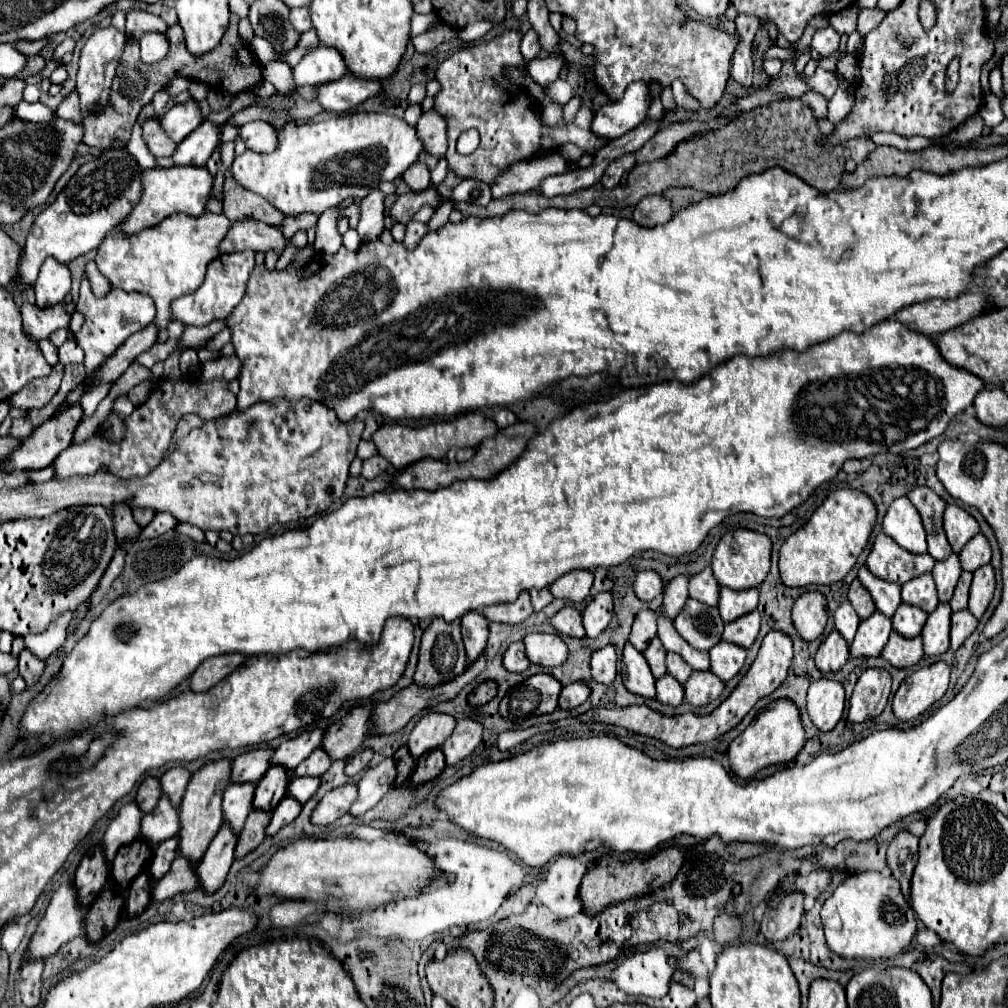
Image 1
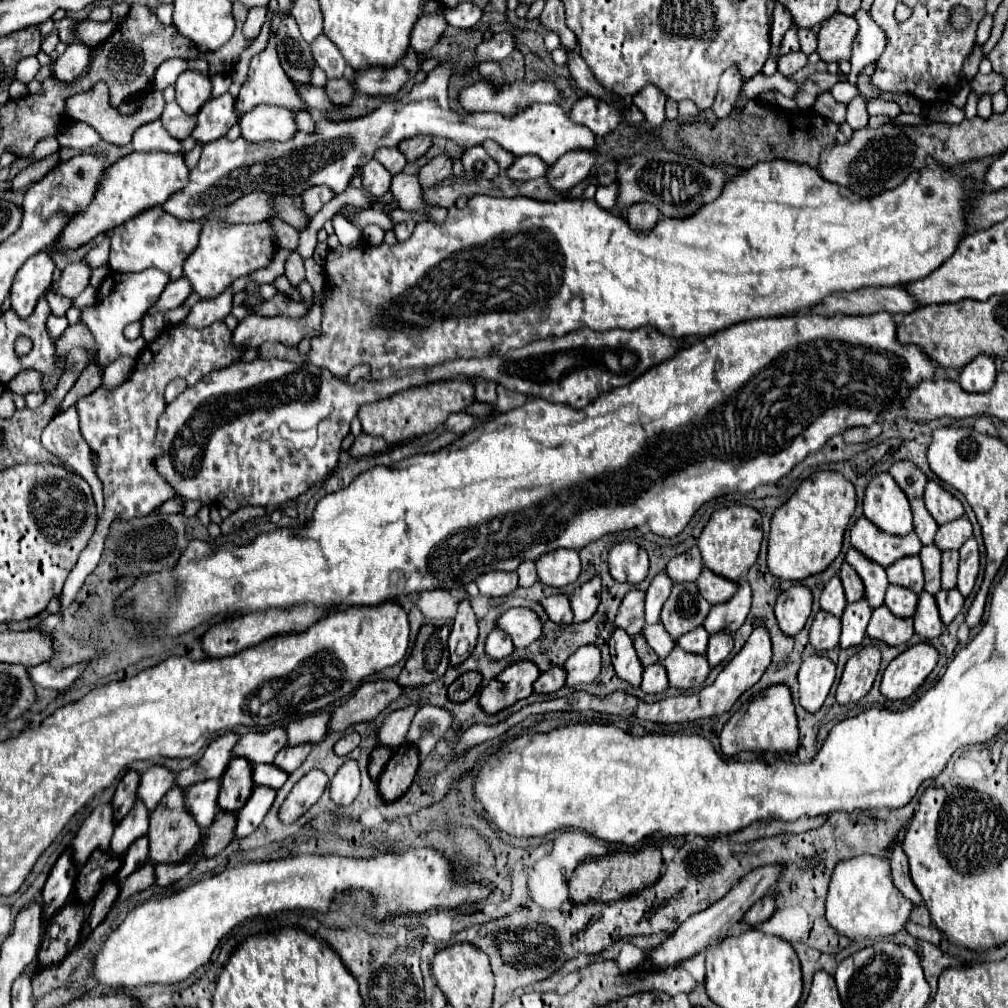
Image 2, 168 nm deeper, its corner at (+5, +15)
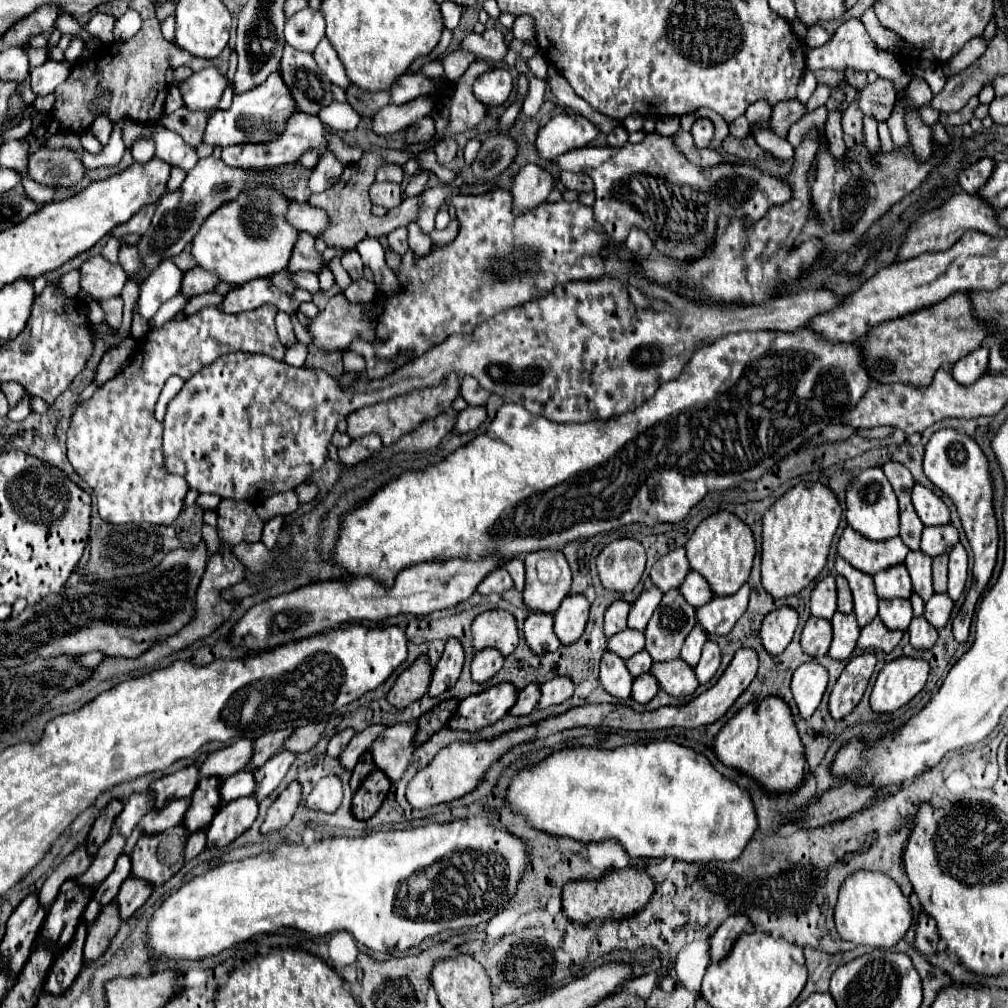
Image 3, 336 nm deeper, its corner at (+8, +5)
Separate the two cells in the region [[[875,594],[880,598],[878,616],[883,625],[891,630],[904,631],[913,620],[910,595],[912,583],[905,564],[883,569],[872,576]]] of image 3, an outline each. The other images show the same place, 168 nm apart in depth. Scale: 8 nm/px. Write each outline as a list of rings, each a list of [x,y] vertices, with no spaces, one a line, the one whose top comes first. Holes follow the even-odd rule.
[[[905,564],[883,569],[872,576],[875,594],[880,599],[903,598],[912,595],[912,583]]]
[[[903,598],[880,599],[878,616],[883,625],[888,629],[907,633],[911,620],[914,617],[911,602],[909,601],[909,599]]]

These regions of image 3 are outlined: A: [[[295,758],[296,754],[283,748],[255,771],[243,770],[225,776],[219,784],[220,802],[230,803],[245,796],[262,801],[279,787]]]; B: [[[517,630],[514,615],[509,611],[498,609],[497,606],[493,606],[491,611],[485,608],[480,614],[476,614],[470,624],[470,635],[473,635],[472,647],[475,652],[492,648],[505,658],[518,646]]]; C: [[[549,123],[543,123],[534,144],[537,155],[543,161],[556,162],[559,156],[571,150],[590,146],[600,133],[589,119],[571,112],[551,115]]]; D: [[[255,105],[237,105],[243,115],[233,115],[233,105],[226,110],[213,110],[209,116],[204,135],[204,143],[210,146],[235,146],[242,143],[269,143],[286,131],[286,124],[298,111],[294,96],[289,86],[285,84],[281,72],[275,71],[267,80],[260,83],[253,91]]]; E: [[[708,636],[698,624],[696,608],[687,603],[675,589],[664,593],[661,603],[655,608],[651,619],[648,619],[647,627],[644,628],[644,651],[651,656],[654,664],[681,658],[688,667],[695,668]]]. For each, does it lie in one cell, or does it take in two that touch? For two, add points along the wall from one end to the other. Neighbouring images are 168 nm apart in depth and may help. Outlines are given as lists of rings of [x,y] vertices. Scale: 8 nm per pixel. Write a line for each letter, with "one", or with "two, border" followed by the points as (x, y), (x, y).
A: two, border (252, 771), (251, 777), (255, 783), (252, 795)
B: one
C: one
D: one
E: two, border (697, 623), (682, 642), (679, 652), (680, 657)

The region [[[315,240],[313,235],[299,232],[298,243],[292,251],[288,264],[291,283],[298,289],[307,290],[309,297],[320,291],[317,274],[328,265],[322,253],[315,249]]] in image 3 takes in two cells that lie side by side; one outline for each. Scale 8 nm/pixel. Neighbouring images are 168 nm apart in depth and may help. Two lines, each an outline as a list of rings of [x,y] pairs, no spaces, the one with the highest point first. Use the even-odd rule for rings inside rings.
[[[299,232],[298,243],[288,264],[288,272],[312,271],[321,273],[323,267],[327,267],[328,262],[323,258],[322,253],[315,249],[316,238],[306,232]]]
[[[312,271],[289,272],[289,277],[291,279],[291,283],[293,283],[295,287],[307,290],[309,297],[320,291],[318,276],[315,273],[312,273]]]

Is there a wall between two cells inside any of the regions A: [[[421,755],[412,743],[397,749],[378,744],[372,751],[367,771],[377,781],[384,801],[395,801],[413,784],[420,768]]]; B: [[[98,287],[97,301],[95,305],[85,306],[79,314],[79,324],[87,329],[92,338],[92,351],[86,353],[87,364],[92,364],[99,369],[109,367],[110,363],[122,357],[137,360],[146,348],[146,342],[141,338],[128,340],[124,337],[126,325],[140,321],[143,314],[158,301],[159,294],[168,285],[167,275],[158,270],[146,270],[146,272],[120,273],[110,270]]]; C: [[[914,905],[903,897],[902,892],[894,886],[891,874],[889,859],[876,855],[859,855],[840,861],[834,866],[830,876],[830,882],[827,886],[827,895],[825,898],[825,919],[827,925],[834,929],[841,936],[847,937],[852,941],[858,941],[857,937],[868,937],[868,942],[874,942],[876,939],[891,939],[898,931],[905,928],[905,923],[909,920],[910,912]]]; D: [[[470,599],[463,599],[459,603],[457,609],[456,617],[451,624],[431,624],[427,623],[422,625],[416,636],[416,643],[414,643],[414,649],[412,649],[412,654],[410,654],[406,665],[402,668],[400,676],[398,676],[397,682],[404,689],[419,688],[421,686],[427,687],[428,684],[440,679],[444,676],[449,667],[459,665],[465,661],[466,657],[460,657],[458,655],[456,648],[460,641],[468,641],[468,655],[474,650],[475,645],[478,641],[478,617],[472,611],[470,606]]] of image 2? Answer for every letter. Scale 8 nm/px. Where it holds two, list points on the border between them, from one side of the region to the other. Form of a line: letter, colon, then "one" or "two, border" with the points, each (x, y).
A: two, border (396, 749), (384, 765), (376, 780)
B: one
C: one
D: two, border (450, 625), (447, 646), (451, 665)

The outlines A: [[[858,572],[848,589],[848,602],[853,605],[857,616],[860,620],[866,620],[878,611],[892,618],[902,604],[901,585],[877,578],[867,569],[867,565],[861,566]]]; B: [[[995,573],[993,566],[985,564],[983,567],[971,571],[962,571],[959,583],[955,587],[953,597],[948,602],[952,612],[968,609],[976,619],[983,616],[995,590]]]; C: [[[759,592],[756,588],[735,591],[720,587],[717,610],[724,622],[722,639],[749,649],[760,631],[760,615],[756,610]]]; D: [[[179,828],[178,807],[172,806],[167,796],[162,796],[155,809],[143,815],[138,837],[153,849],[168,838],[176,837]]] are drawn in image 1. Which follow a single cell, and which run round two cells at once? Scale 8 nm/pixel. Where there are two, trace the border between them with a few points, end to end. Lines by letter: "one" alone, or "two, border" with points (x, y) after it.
A: two, border (857, 577), (872, 598), (877, 610)
B: two, border (972, 573), (968, 589), (968, 608)
C: two, border (755, 610), (753, 609), (724, 623)
D: one

